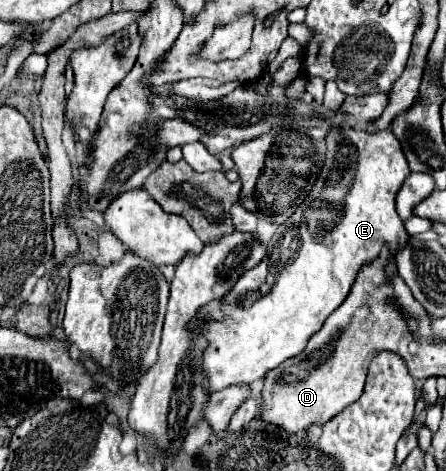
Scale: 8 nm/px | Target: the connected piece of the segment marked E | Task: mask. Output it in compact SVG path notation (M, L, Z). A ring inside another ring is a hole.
M342 124L328 132L324 166L306 202L278 226L262 262L248 270L224 298L204 304L200 314L188 324L190 330L196 330L208 340L202 362L206 392L218 392L234 384L252 384L262 380L268 370L274 370L284 360L302 354L310 336L322 328L324 320L348 296L360 266L376 258L384 244L388 244L392 252L402 246L406 232L394 202L408 176L410 166L402 152L402 144L390 130L366 132Z

